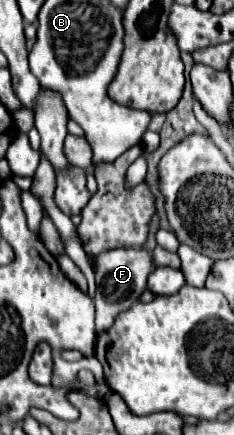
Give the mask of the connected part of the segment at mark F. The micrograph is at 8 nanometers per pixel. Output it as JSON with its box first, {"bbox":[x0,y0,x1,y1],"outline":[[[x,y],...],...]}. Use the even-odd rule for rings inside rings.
{"bbox":[94,248,156,332],"outline":[[[116,248],[110,252],[102,252],[96,262],[94,262],[94,274],[96,274],[96,330],[98,332],[106,332],[116,316],[128,308],[132,308],[132,304],[138,302],[138,298],[142,296],[142,292],[146,290],[146,282],[150,272],[156,268],[156,264],[152,264],[152,254],[146,252],[144,248]]]}

